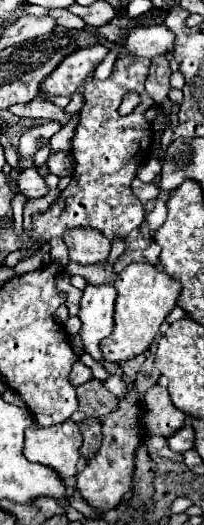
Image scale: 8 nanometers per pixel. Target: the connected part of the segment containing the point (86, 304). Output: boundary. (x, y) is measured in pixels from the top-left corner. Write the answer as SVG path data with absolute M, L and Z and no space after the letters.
M111 282L93 286L87 284L81 298L81 330L79 336L83 340L85 350L97 360L103 362L99 342L111 334L113 328L113 310L115 310L115 288Z

